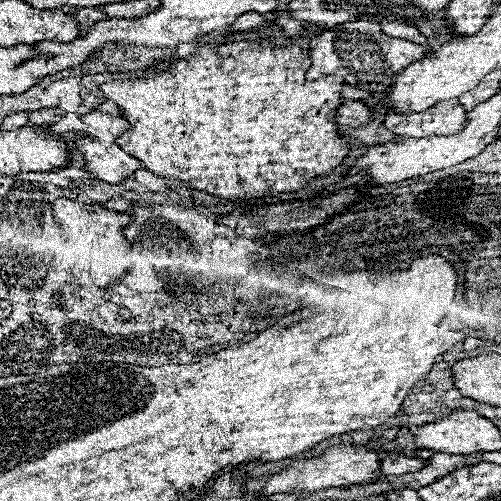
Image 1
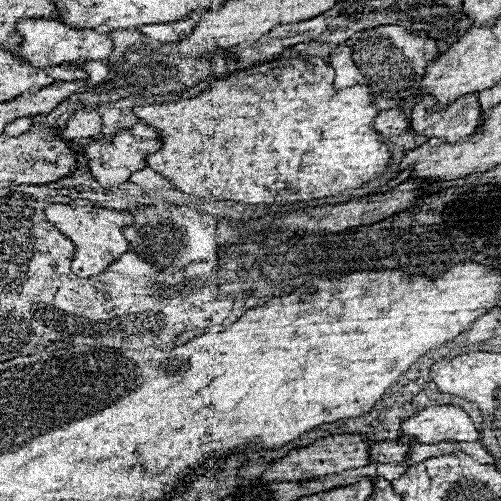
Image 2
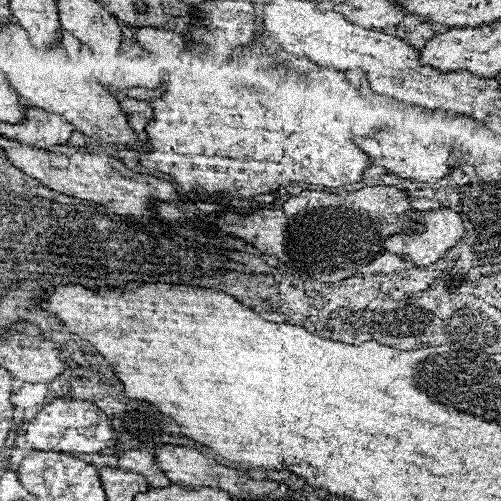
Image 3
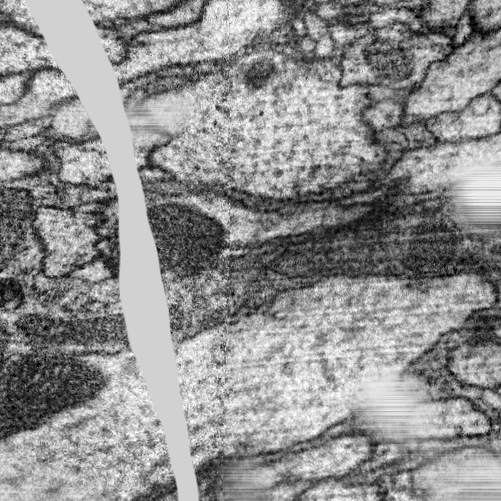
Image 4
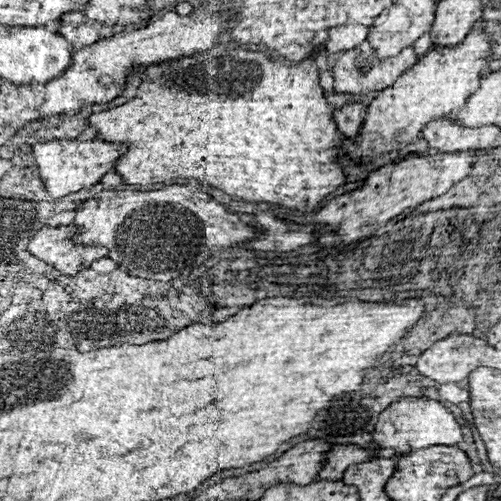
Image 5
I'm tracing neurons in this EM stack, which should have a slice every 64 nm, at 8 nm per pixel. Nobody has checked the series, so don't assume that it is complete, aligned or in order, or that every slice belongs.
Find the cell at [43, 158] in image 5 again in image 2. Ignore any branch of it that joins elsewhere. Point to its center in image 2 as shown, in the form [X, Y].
[111, 161]

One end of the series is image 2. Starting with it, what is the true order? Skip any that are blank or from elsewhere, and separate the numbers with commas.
2, 1, 4, 3, 5

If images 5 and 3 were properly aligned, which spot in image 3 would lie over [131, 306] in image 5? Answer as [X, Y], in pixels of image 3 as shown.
[362, 305]

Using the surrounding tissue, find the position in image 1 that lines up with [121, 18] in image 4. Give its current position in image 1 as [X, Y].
[67, 4]

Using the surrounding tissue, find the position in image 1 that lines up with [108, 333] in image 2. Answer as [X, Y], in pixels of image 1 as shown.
[127, 351]

